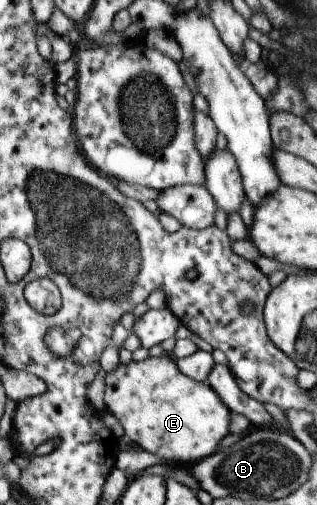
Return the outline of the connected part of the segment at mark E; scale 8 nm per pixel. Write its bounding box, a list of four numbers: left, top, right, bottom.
[103,357,232,466]

